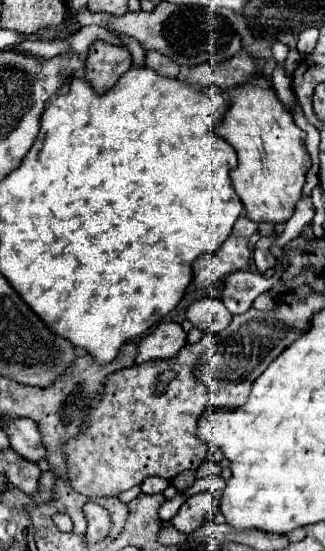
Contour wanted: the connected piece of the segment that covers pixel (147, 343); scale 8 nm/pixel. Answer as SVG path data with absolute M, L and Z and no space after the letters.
M160 323L150 335L146 335L140 341L136 363L174 357L184 343L186 343L186 333L178 323Z

